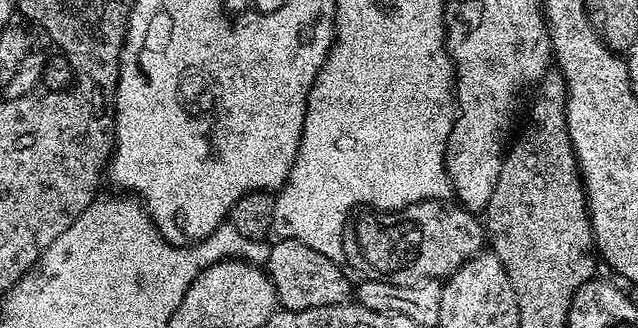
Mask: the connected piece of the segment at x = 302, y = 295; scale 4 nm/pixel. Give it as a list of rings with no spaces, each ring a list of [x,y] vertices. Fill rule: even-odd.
[[[280,239],[272,242],[265,270],[275,286],[279,307],[285,311],[336,307],[338,303],[346,303],[352,298],[351,283],[347,280],[348,272],[329,257],[317,253],[317,249],[301,245],[301,241]]]

